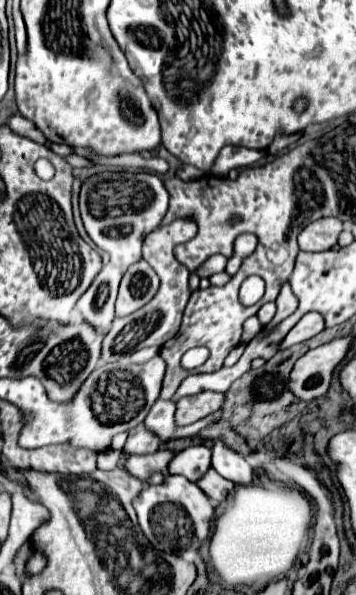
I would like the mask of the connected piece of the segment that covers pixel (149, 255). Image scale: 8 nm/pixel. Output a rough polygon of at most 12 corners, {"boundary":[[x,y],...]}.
{"boundary":[[194,218],[146,236],[142,256],[160,290],[112,322],[102,360],[118,362],[176,336],[190,272],[172,250],[194,238]]}

